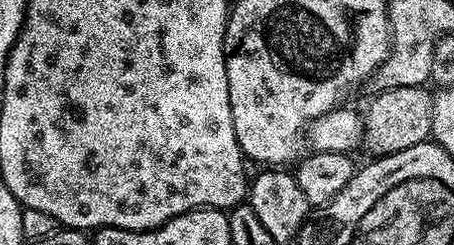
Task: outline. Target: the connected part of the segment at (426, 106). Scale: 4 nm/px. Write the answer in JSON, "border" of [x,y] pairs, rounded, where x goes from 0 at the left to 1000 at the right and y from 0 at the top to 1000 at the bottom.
{"border":[[[916,347],[914,355],[870,355],[846,363],[828,384],[813,429],[813,449],[802,449],[804,482],[804,571],[800,580],[802,620],[822,629],[824,645],[848,641],[857,624],[877,624],[896,600],[914,600],[923,584],[947,571],[954,535],[954,404],[956,384],[943,380],[943,359]]]}

